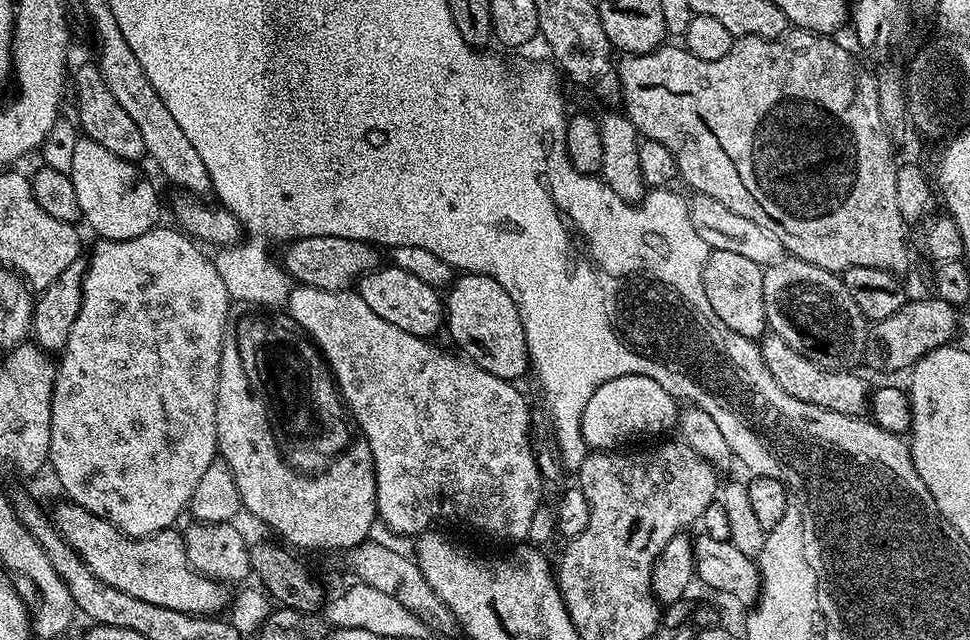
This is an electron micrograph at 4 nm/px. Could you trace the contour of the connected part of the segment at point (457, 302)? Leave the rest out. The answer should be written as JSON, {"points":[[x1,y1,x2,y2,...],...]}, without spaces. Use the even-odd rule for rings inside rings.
{"points":[[469,272,453,279,446,292,446,332,461,348,457,349,482,370,513,382,519,381,519,376,527,372,529,375,526,334,518,306,514,306,514,298,510,298,494,278]]}

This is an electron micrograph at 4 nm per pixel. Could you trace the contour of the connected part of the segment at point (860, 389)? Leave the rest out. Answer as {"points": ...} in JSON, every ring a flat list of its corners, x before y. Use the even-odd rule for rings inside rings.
{"points":[[771,334,765,335,759,341,760,353,766,362,766,370,770,370,774,382,790,394,790,398,798,398,798,402,810,402,814,406,822,406,822,410,834,410,834,414,842,414,853,418,860,418,865,415,870,404,870,388,864,385,864,380,852,370,837,370,835,368,823,368,810,358,798,354,782,338]]}

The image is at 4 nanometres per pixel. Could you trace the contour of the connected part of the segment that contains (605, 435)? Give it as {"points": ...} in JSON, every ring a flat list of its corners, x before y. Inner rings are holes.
{"points":[[623,375,603,383,586,404,582,414,583,440,595,451,616,450,638,436,673,431,679,423,679,409,677,399,652,378]]}

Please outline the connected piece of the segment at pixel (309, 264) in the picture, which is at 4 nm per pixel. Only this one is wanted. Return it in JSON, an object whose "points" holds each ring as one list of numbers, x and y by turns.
{"points":[[311,236,291,241,282,259,282,267,297,285,327,292,348,290,367,272,375,272,382,260,375,247,366,240,338,238,337,236]]}

